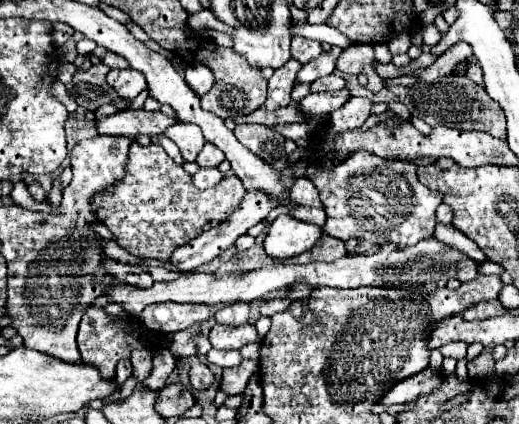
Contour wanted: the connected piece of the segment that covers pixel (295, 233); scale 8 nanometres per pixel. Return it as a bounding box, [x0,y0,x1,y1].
[265,214,323,258]

